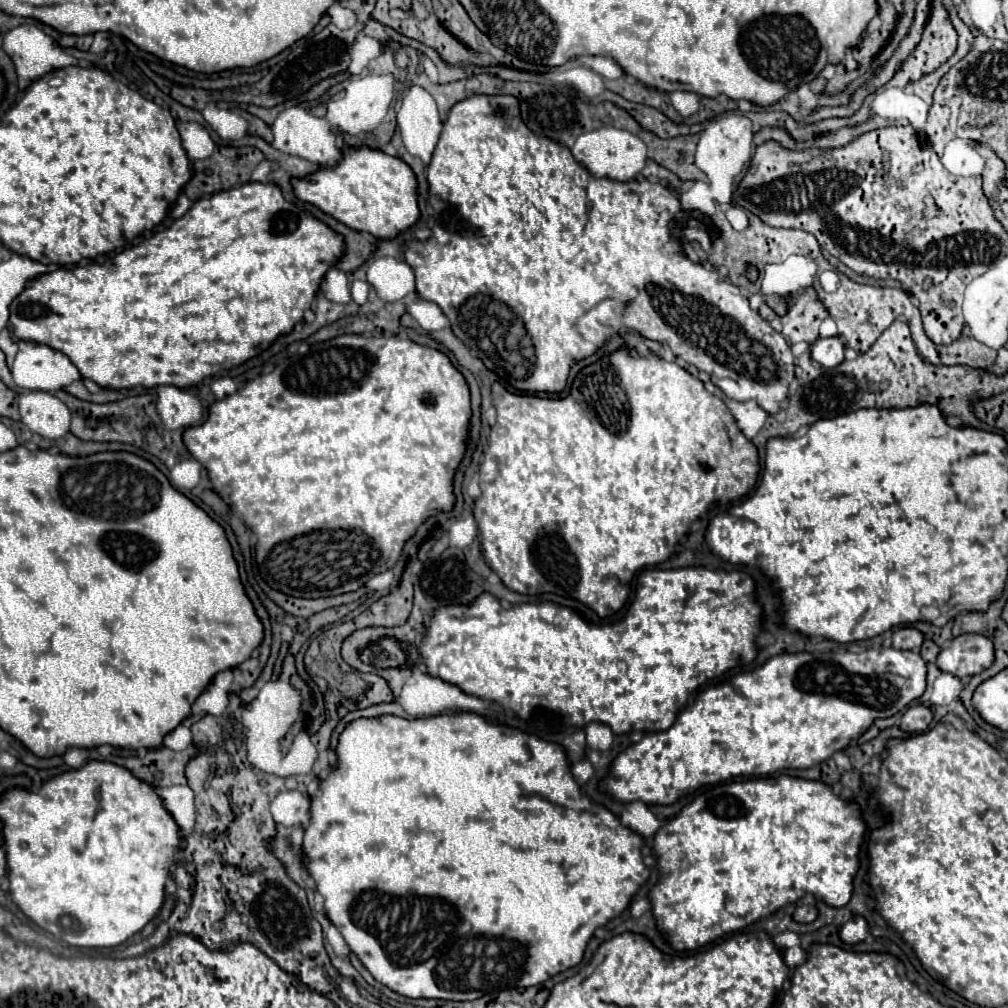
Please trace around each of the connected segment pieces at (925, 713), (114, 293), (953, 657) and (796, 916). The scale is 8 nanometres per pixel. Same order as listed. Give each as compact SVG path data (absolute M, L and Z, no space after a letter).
M916 705L916 707L910 707L904 713L904 717L900 721L900 729L904 733L908 733L908 735L912 735L912 733L924 733L930 727L930 723L932 723L932 711L930 711L930 707Z
M246 183L228 191L214 193L210 199L198 199L192 209L172 221L164 231L156 231L140 245L134 245L130 249L124 249L122 253L108 257L104 265L88 263L84 267L74 269L58 269L54 273L46 273L30 283L26 291L20 293L20 297L10 307L10 323L12 331L18 339L32 339L36 343L50 345L52 349L62 351L70 357L70 361L78 367L82 379L92 379L94 383L102 387L112 389L132 389L132 387L160 387L160 385L174 385L174 387L194 387L206 377L214 377L216 371L230 369L234 365L240 365L262 351L266 351L278 337L288 335L294 325L304 321L304 311L312 307L312 301L316 293L320 291L320 285L324 281L324 275L330 267L334 267L344 257L344 237L336 231L332 231L328 225L318 221L312 215L298 213L294 203L284 201L284 195L278 185L274 183Z
M964 633L954 637L952 645L942 649L936 665L956 677L972 677L992 667L994 643L978 633Z
M798 905L794 909L794 913L792 913L792 919L798 921L798 923L812 923L816 919L816 915L818 915L816 907L812 907L812 905Z

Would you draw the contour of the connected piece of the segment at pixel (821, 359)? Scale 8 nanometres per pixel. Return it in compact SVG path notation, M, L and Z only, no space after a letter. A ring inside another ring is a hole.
M840 337L818 339L812 345L812 359L818 361L822 367L830 369L830 367L836 367L844 361L844 349L846 349L846 345L842 343Z

